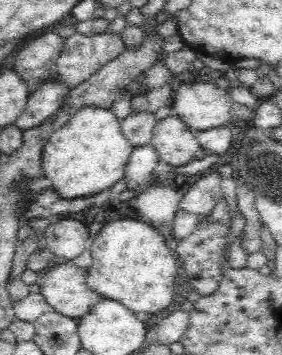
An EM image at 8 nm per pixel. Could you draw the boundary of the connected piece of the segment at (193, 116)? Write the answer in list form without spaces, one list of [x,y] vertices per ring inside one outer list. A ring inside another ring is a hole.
[[[212,78],[179,84],[177,87],[172,95],[173,114],[179,115],[193,132],[230,123],[232,102],[226,90],[217,87]]]

